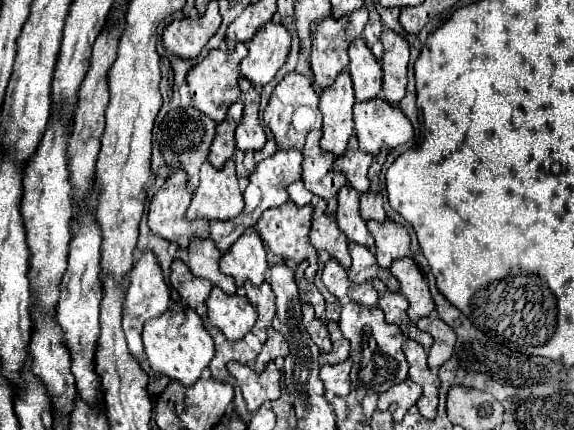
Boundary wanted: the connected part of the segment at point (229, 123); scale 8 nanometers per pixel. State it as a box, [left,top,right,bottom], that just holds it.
[208,102,244,168]

